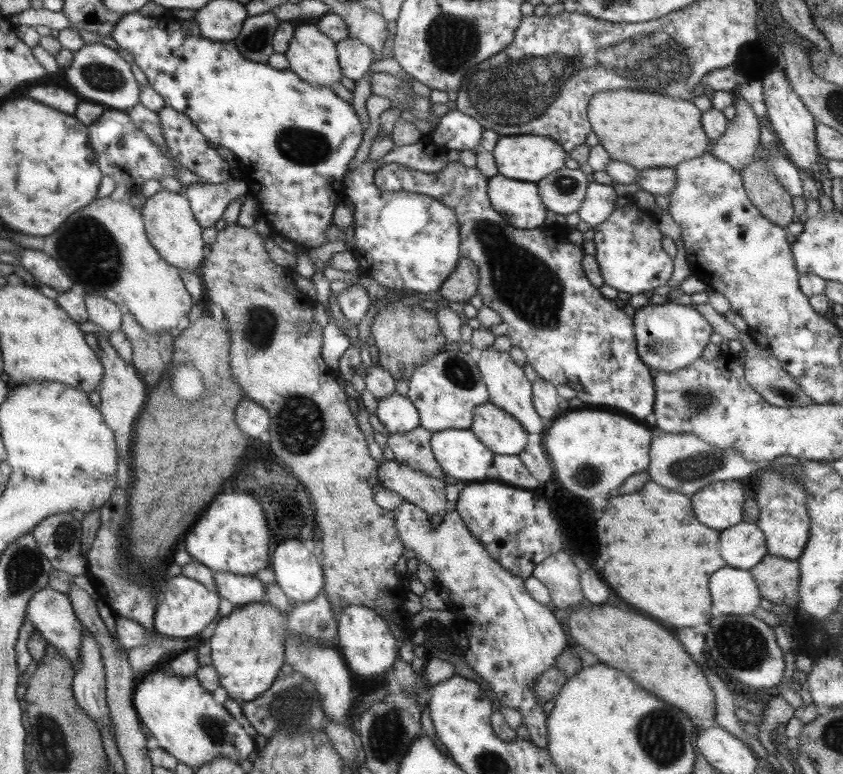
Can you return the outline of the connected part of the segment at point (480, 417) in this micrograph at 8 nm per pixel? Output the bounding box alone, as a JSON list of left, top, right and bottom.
[468,402,529,456]

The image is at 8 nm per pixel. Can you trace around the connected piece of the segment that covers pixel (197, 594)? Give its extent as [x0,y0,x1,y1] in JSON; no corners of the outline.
[153,576,219,638]

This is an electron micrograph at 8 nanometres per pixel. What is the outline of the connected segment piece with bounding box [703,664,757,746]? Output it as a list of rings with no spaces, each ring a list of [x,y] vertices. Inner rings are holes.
[[[703,664],[703,669],[706,672],[706,679],[716,696],[716,714],[714,715],[712,723],[717,727],[721,727],[726,730],[729,734],[732,734],[735,738],[742,740],[748,745],[753,745],[757,742],[755,738],[749,736],[742,729],[742,722],[737,719],[735,715],[735,708],[737,704],[735,703],[735,698],[732,692],[726,689],[725,684],[717,675],[710,674]]]

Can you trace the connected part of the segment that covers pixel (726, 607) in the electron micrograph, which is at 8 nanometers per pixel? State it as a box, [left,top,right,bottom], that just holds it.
[709,567,759,614]

